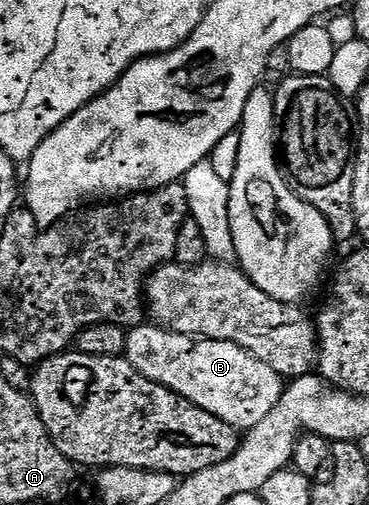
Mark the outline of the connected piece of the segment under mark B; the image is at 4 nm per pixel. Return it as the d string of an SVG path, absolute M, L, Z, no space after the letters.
M157 325L146 326L129 328L124 358L144 377L172 389L200 409L220 417L220 421L235 429L255 427L280 401L283 376L240 345L232 341L194 339L175 331L163 331Z

